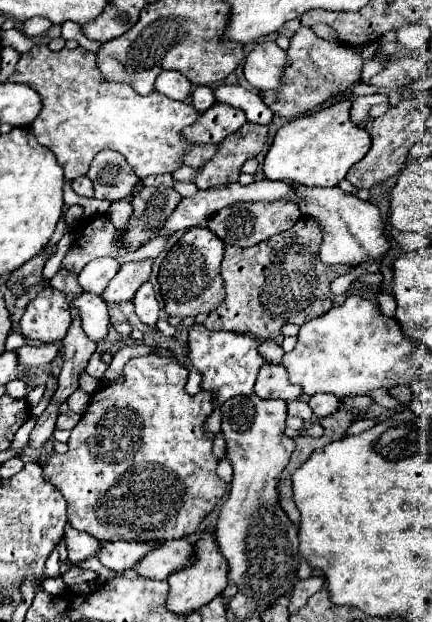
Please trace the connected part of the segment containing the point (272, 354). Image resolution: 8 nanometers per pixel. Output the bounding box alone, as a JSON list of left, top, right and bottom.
[259,340,283,364]

